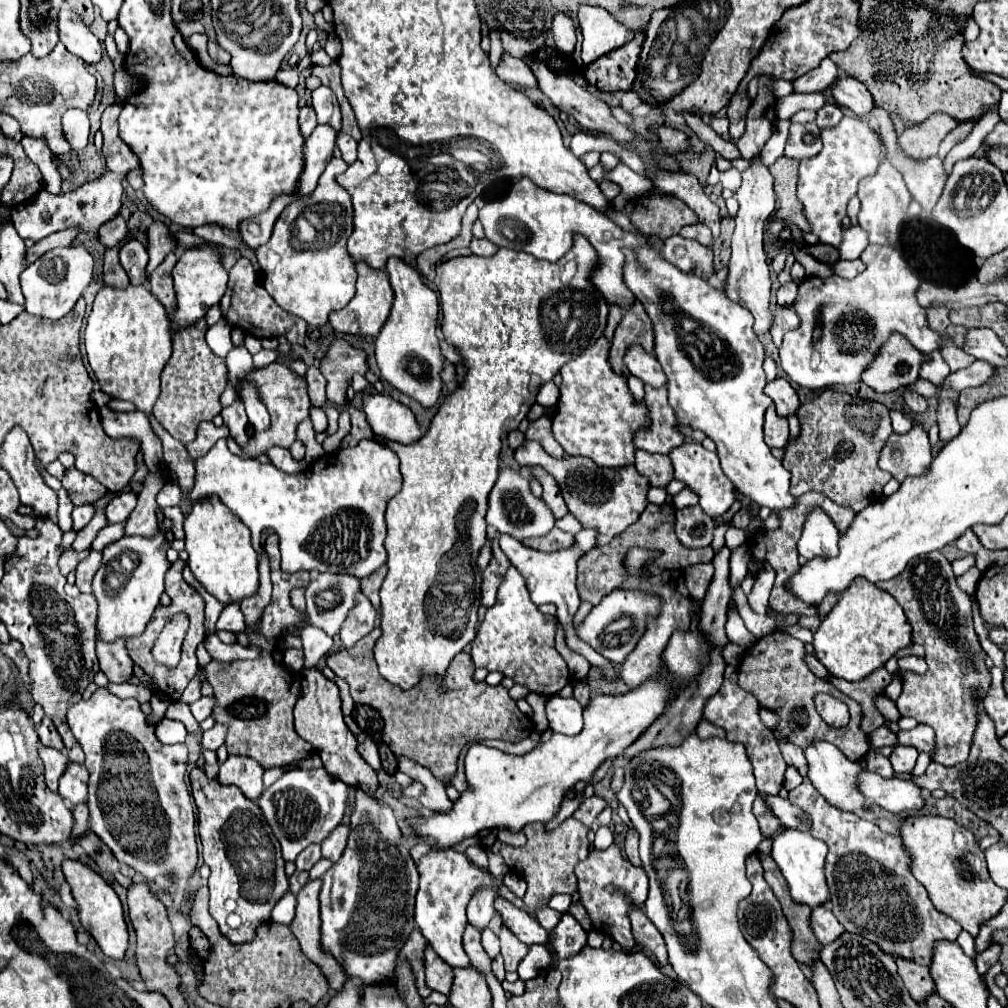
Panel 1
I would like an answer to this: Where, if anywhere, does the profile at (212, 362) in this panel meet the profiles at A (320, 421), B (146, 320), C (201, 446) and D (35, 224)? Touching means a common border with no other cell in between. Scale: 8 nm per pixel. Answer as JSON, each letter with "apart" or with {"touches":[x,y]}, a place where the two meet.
{"A":"apart","B":{"touches":[161,373]},"C":{"touches":[195,430]},"D":"apart"}

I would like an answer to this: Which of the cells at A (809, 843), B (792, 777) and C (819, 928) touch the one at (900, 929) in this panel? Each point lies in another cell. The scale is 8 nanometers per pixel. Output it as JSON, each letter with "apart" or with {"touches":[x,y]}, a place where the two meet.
{"A":{"touches":[825,862]},"B":{"touches":[796,786]},"C":{"touches":[837,918]}}

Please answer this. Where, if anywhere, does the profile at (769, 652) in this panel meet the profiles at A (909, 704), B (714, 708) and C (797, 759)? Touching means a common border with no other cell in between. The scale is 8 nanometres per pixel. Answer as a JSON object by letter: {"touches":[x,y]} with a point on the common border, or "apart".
{"A":"apart","B":{"touches":[751,694]},"C":{"touches":[792,743]}}

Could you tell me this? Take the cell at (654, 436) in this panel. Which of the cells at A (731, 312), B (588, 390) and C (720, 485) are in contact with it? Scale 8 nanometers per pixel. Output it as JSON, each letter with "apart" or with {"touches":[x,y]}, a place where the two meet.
{"A":{"touches":[671,406]},"B":{"touches":[648,424]},"C":{"touches":[677,447]}}

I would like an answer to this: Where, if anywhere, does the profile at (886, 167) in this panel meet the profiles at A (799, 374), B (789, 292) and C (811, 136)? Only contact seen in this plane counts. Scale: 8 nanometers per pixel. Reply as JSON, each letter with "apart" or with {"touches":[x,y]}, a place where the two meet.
{"A":{"touches":[883,244]},"B":"apart","C":"apart"}

